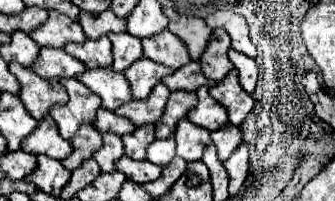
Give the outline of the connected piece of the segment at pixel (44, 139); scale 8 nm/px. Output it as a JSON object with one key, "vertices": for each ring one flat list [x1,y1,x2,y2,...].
{"vertices":[[46,116,38,122,38,126,34,128,34,132,30,132,24,140,22,140,22,146,20,146,24,152,30,152,30,154,46,154,50,158,56,158,56,160,64,160,66,156,70,156,72,152,72,146,68,140,64,140,60,134,58,134,58,128,56,128,56,122]]}

